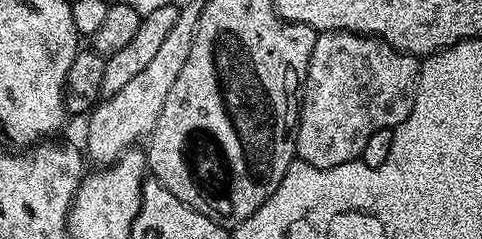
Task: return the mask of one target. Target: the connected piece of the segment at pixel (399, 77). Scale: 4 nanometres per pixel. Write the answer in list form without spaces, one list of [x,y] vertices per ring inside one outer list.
[[[352,31],[319,32],[314,41],[314,49],[310,53],[308,73],[304,76],[302,84],[302,106],[300,108],[300,118],[296,124],[296,154],[299,162],[309,163],[318,169],[330,169],[334,165],[357,162],[363,156],[366,149],[366,141],[370,141],[370,137],[374,137],[374,133],[378,133],[378,129],[386,129],[387,127],[395,129],[399,127],[402,121],[406,121],[406,117],[414,105],[416,86],[420,80],[420,64],[421,60],[417,56],[408,55],[405,51],[400,51],[384,42],[383,39],[377,39],[370,35],[356,35]]]

